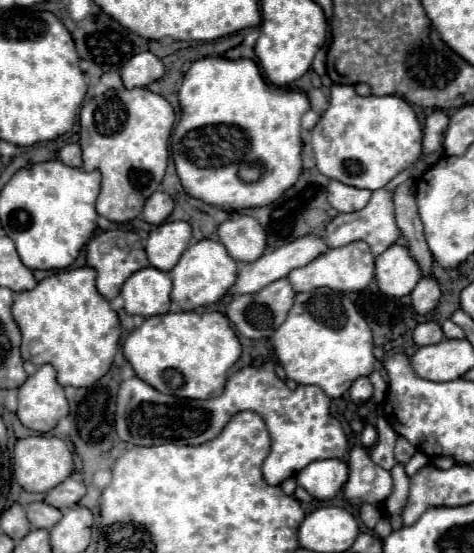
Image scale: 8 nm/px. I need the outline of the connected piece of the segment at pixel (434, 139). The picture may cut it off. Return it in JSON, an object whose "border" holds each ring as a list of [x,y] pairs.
{"border":[[[435,110],[425,120],[425,136],[423,136],[423,152],[429,154],[443,146],[445,130],[449,124],[449,116],[443,110]]]}

